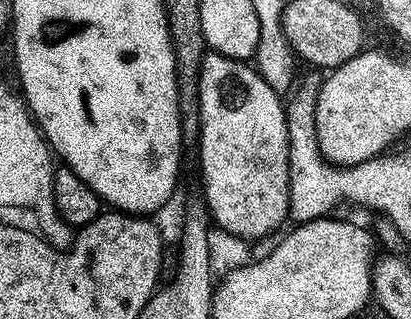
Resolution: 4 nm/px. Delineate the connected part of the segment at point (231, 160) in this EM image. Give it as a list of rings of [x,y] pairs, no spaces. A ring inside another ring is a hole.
[[[214,51],[206,52],[201,66],[199,101],[202,126],[199,152],[201,175],[205,178],[203,198],[212,222],[243,240],[261,240],[265,235],[276,232],[284,219],[290,218],[289,136],[282,131],[286,126],[286,104],[279,92],[260,76],[254,66]]]

